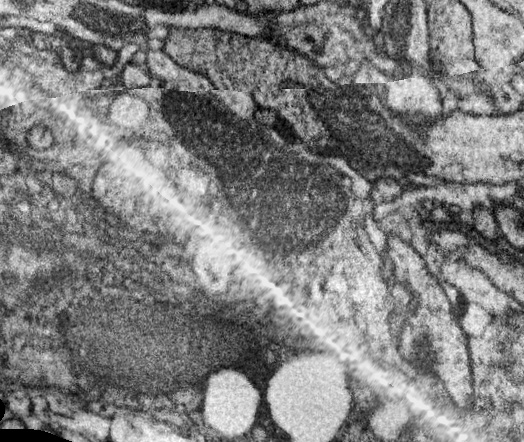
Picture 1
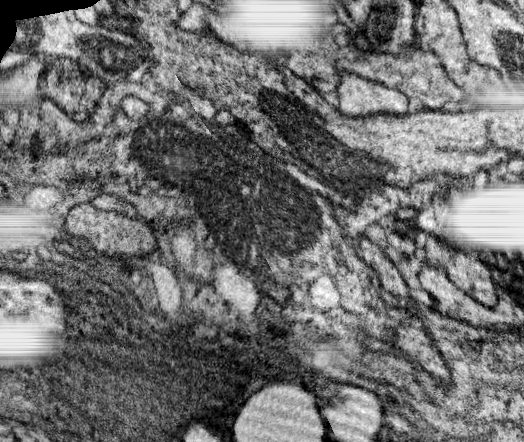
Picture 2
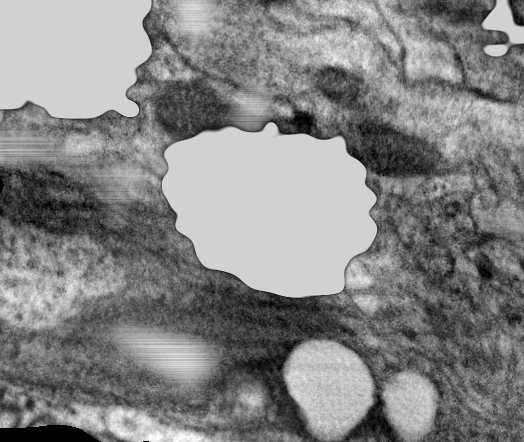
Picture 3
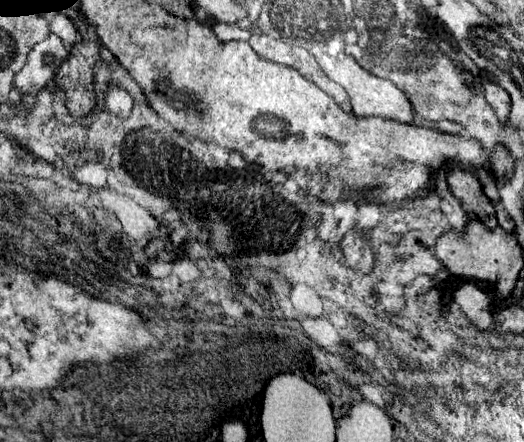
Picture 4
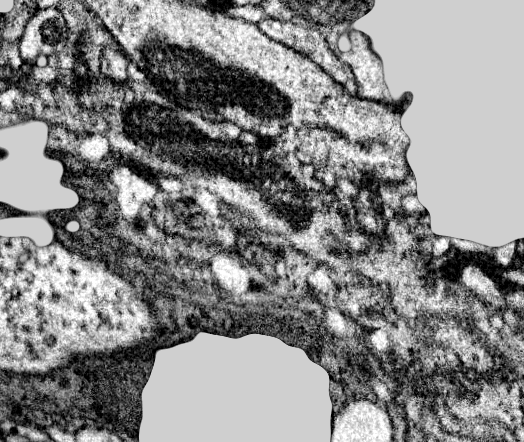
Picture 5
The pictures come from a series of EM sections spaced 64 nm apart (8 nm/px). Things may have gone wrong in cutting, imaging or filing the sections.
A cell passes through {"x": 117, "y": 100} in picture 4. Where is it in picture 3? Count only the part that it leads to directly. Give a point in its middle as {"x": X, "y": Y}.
{"x": 159, "y": 69}

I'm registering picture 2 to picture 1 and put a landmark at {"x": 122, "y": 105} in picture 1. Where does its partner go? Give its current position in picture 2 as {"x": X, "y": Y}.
{"x": 94, "y": 160}

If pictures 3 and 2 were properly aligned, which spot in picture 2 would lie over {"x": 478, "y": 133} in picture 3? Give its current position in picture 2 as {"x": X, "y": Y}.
{"x": 431, "y": 141}

